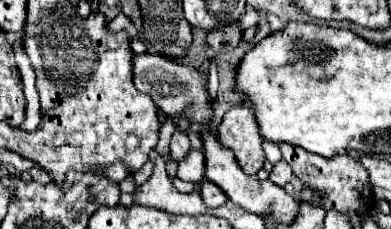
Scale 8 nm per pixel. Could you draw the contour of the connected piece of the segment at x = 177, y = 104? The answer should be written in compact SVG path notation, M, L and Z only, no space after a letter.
M136 54L132 60L132 72L134 72L136 88L142 94L148 94L166 116L174 118L174 116L184 114L190 118L192 124L212 122L212 106L210 106L208 90L196 68L176 62L176 60L168 60L158 54Z

